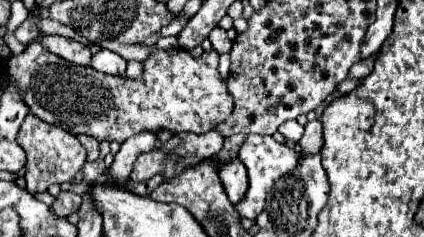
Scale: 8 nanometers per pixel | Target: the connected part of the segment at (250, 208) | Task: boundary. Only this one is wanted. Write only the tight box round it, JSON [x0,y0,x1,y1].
[234,136,302,220]

